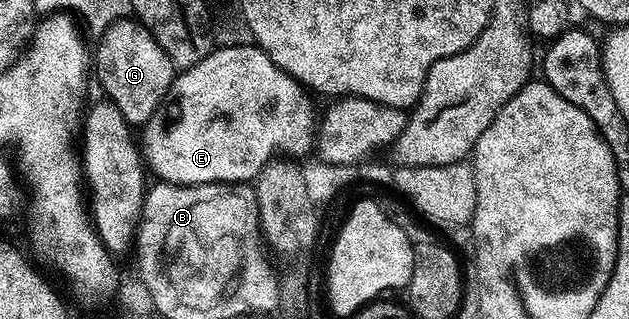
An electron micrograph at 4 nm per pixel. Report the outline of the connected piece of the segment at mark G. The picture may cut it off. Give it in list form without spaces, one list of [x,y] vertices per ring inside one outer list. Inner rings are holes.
[[[136,17],[117,19],[109,28],[100,32],[98,39],[101,40],[97,43],[97,51],[95,47],[95,75],[96,78],[97,75],[101,78],[101,87],[105,90],[102,92],[113,103],[119,105],[119,111],[123,113],[123,117],[129,124],[144,125],[148,123],[151,116],[158,114],[159,108],[164,104],[165,96],[168,95],[173,84],[175,68],[171,57],[167,57],[167,53],[159,45],[159,41],[155,41],[153,34]]]

